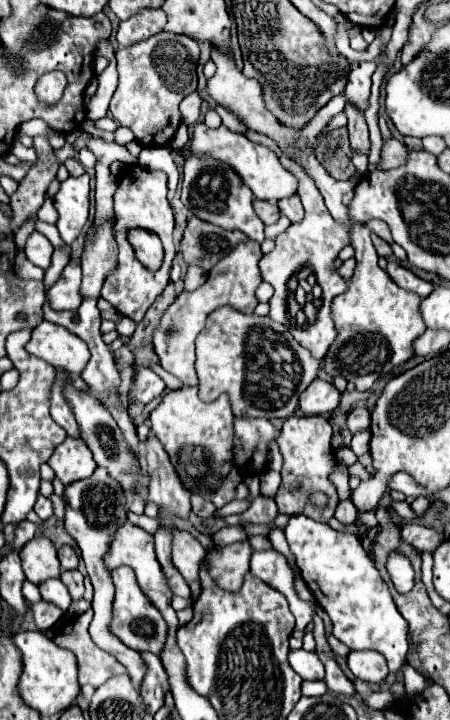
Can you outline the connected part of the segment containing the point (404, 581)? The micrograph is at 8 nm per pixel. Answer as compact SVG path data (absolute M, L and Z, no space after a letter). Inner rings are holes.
M390 552L386 562L390 580L398 592L410 592L414 584L414 572L410 560L402 552Z

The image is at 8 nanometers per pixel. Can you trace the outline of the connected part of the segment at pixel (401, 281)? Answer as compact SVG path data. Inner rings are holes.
M390 260L390 262L388 262L386 272L388 272L388 276L390 276L390 278L400 286L400 288L404 288L404 290L410 290L410 292L418 294L420 298L426 298L426 296L434 290L430 282L426 282L426 280L418 278L418 276L416 276L416 274L412 274L408 268L400 266L396 260Z

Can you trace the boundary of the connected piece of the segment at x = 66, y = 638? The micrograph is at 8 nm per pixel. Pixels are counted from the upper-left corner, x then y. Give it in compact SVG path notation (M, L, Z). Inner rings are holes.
M86 610L78 618L68 620L60 628L60 632L54 636L54 642L76 654L78 682L82 686L92 684L94 688L98 688L108 678L112 678L116 674L124 674L126 668L112 654L104 652L102 648L98 648L92 642L90 634L88 634L88 624L90 624L92 616L94 616L94 612Z

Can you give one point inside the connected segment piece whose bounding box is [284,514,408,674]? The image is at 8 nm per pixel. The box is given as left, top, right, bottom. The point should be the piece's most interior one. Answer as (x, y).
(338, 571)

